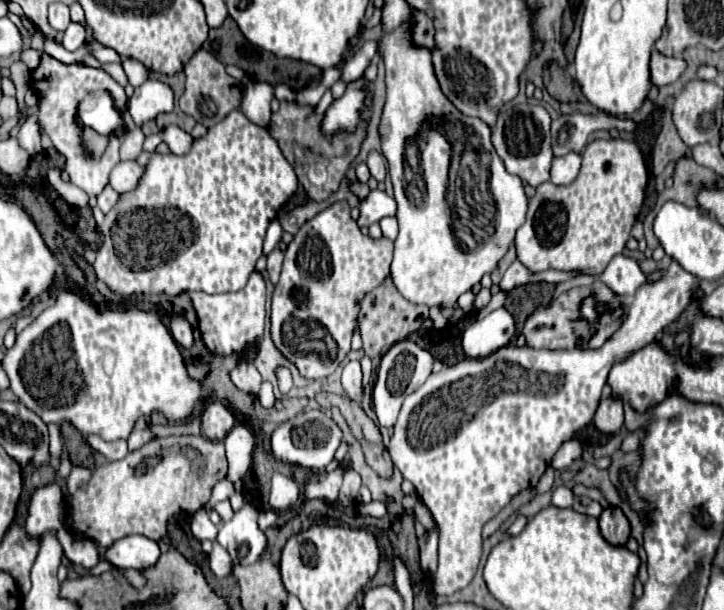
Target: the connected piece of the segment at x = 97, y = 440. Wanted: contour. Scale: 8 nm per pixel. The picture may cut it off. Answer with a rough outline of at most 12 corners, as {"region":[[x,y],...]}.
{"region":[[90,434],[88,444],[108,460],[128,454],[126,440],[106,442]]}

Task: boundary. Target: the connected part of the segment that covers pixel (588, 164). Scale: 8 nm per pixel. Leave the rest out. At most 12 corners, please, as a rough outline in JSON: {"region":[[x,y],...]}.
{"region":[[590,142],[572,184],[544,182],[518,260],[604,272],[648,170],[636,142]]}

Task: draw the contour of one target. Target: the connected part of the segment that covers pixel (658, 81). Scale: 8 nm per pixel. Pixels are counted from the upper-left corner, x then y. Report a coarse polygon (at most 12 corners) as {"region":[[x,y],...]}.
{"region":[[654,50],[650,80],[658,88],[680,78],[686,62]]}

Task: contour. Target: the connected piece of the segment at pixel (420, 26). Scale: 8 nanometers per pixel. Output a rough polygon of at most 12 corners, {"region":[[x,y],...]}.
{"region":[[412,8],[412,44],[436,48],[432,16]]}

